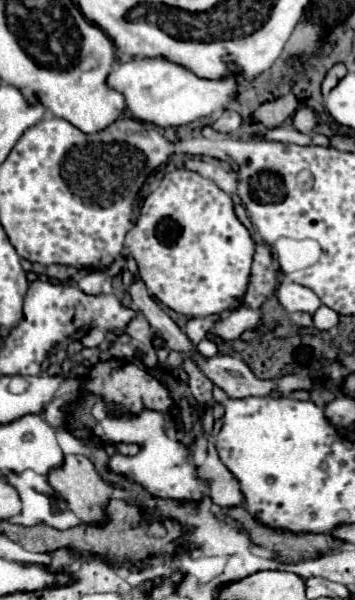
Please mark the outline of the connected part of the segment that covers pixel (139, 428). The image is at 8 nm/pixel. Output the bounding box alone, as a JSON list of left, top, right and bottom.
[101,412,201,500]

